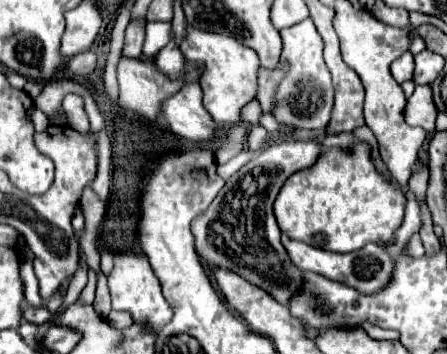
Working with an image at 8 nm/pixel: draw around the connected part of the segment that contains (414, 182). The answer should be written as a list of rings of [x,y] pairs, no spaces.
[[[421,170],[421,172],[417,172],[417,174],[413,174],[413,176],[409,178],[409,190],[413,190],[413,194],[419,196],[419,200],[423,200],[423,202],[425,202],[427,182],[429,182],[427,170]]]

